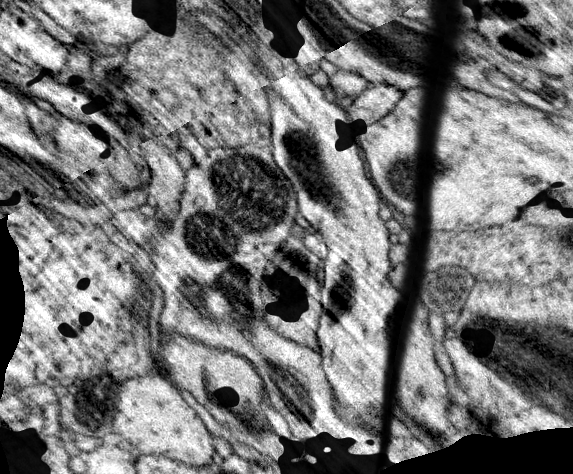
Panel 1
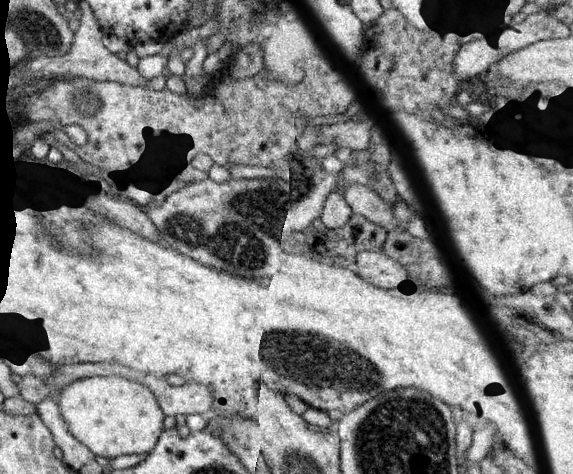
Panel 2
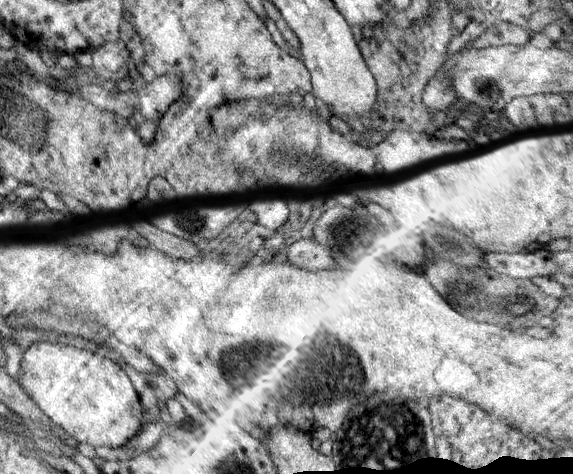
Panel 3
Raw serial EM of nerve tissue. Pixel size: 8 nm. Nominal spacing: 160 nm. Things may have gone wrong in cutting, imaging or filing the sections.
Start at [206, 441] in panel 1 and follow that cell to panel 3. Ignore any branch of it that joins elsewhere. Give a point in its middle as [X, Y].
[94, 401]

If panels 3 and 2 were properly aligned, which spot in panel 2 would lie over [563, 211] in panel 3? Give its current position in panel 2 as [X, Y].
[546, 246]

